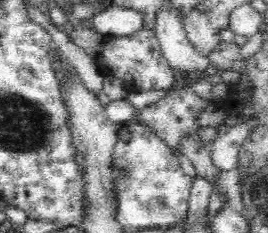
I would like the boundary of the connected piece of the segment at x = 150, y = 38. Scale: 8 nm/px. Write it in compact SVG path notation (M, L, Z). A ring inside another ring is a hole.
M142 28L127 36L104 37L95 61L102 77L121 79L126 90L131 92L171 90L172 83L177 80L152 28Z

